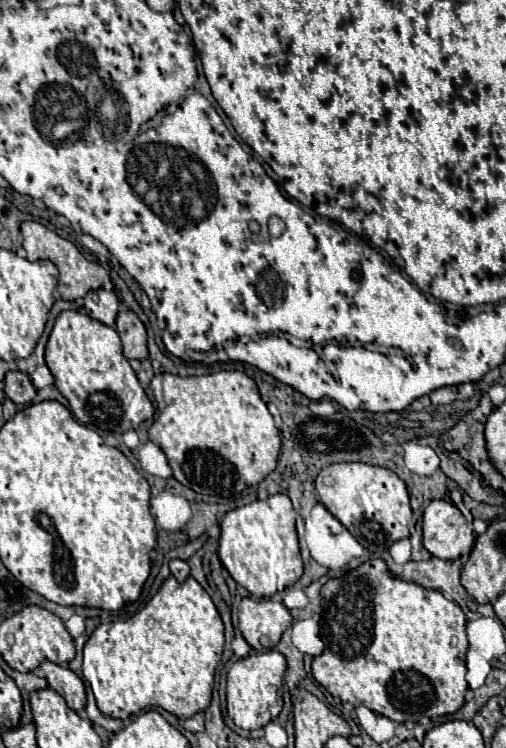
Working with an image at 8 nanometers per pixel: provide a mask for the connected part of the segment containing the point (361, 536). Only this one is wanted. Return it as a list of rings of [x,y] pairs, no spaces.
[[[331,464],[315,480],[319,500],[325,508],[371,552],[387,550],[393,542],[409,536],[411,506],[405,482],[387,468],[369,464]]]

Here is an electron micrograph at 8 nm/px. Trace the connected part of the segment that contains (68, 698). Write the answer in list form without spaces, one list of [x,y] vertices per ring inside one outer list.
[[[49,660],[41,662],[41,670],[45,674],[45,680],[49,682],[49,688],[55,690],[57,694],[61,694],[69,708],[73,708],[75,712],[85,708],[85,702],[87,702],[85,684],[73,670],[69,670],[63,664],[49,662]]]

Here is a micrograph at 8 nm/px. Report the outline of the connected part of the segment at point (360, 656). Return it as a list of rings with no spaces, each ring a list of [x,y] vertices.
[[[373,558],[367,560],[363,564],[359,564],[357,568],[345,572],[339,578],[331,578],[323,588],[321,588],[321,600],[323,600],[323,612],[321,612],[321,640],[325,644],[325,650],[321,656],[313,658],[313,676],[315,680],[335,698],[339,698],[341,702],[349,702],[351,706],[361,706],[365,704],[369,710],[387,716],[399,724],[403,722],[417,722],[419,718],[427,716],[445,716],[445,714],[455,714],[463,704],[465,704],[465,692],[467,692],[467,680],[465,680],[465,652],[467,652],[467,634],[465,634],[465,614],[459,608],[459,604],[443,598],[439,592],[435,590],[427,590],[415,582],[405,582],[397,576],[393,576],[385,564],[385,560],[381,558]]]

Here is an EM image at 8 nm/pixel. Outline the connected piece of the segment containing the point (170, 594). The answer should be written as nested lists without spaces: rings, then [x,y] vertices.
[[[169,576],[141,612],[129,620],[95,628],[83,648],[83,676],[91,684],[99,710],[111,718],[127,720],[143,708],[163,708],[179,720],[187,720],[197,712],[205,712],[211,704],[213,678],[221,662],[223,644],[223,622],[211,596],[191,576],[185,582],[177,582]]]

